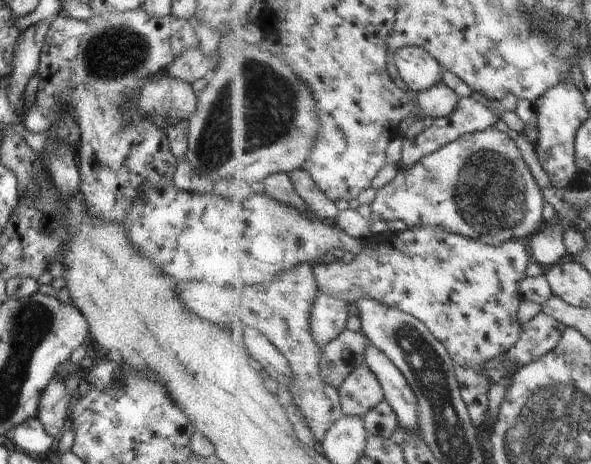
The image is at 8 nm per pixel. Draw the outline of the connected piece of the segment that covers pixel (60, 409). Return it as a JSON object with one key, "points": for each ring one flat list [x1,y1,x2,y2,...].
{"points":[[52,377,43,388,38,403,36,418,51,437,59,435,65,425,63,421,68,418,67,403,70,397,65,393,63,381,62,378]]}

